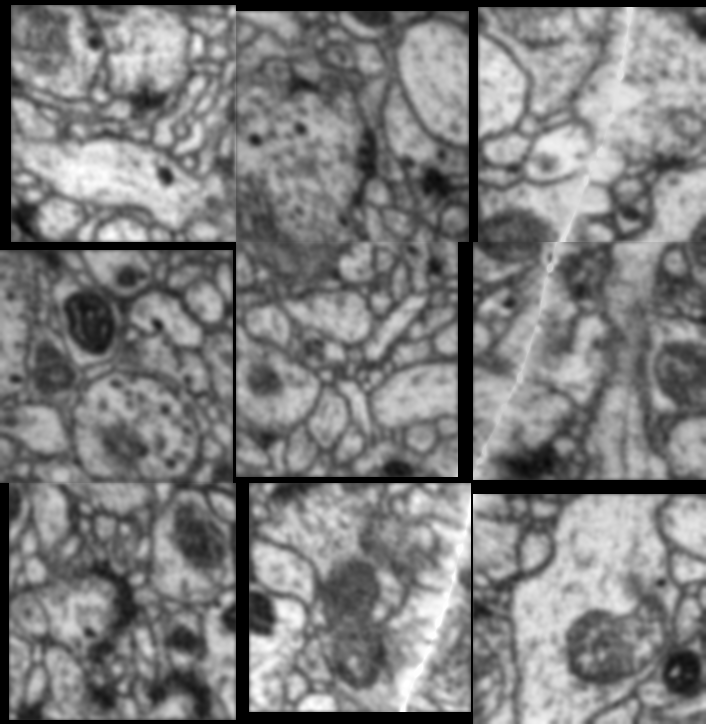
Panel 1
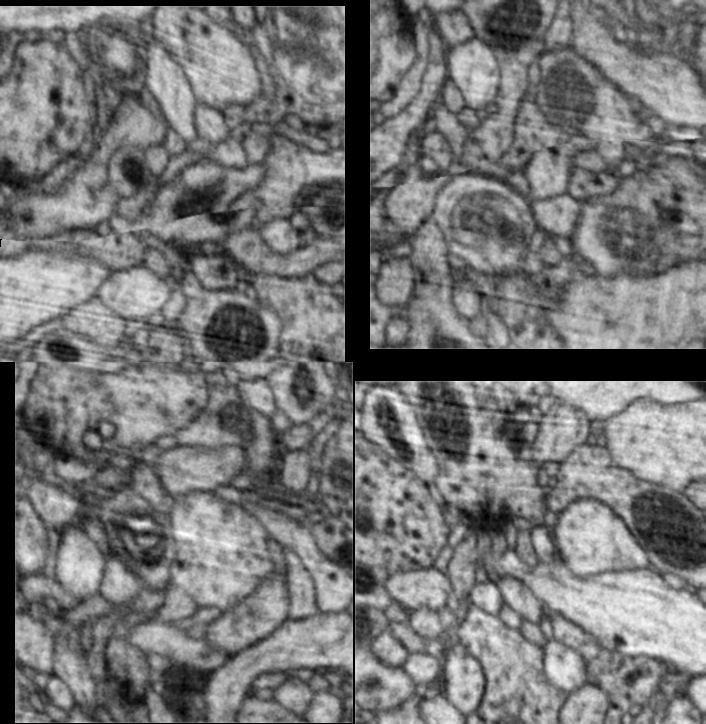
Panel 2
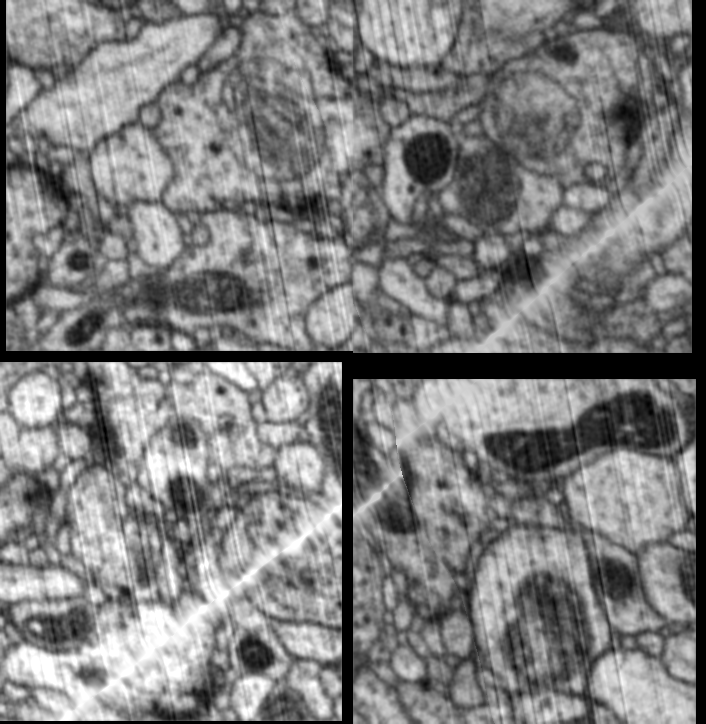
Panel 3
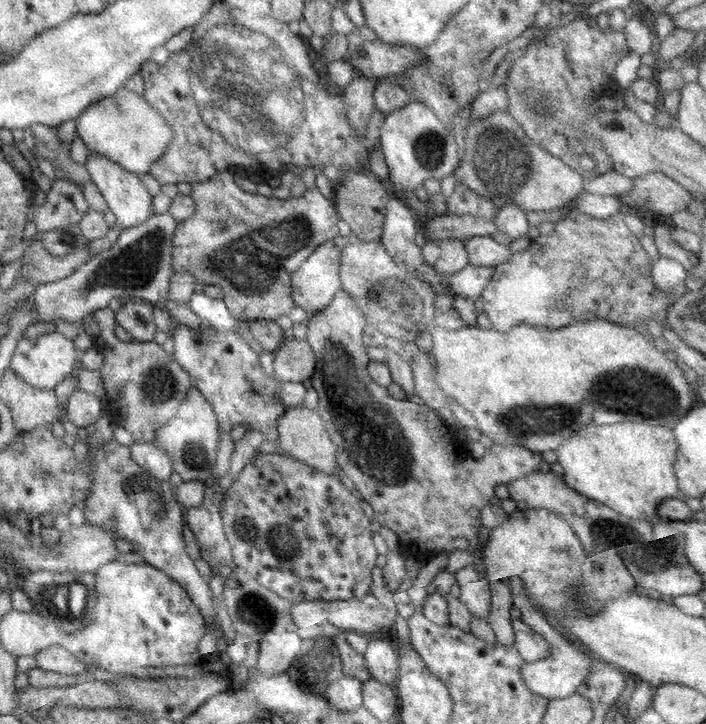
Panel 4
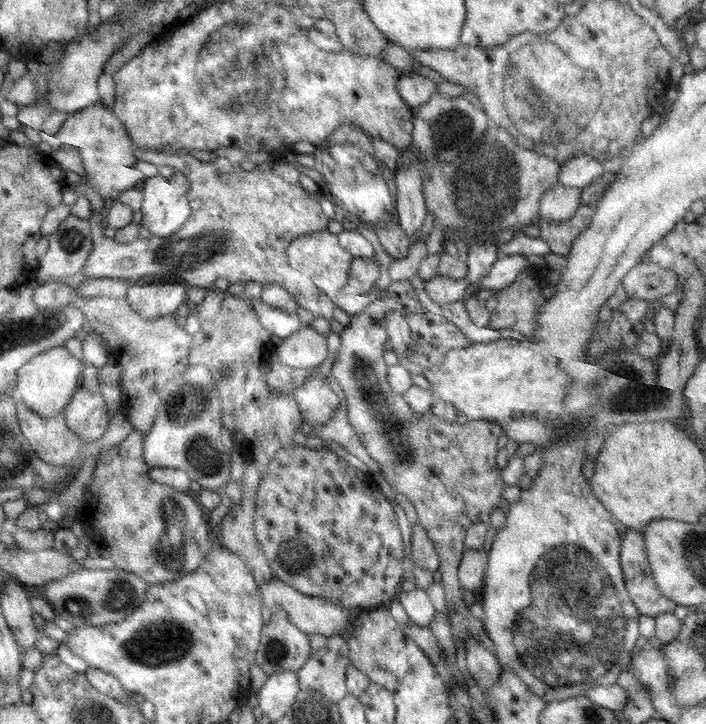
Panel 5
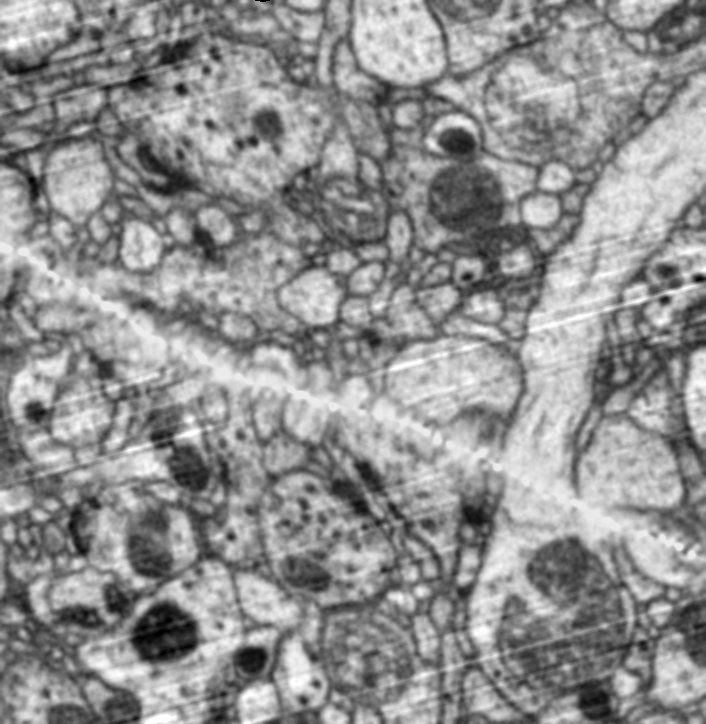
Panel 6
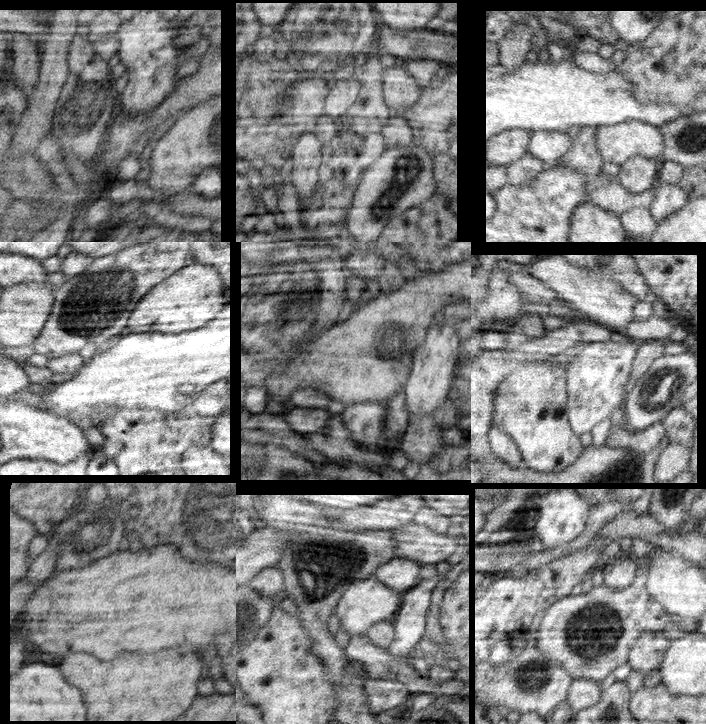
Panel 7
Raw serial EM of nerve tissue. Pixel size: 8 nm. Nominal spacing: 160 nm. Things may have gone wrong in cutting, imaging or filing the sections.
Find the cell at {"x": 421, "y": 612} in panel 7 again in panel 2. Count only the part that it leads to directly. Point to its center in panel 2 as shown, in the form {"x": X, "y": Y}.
{"x": 449, "y": 125}

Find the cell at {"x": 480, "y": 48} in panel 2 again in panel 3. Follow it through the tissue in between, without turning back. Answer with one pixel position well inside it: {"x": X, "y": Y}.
{"x": 421, "y": 156}

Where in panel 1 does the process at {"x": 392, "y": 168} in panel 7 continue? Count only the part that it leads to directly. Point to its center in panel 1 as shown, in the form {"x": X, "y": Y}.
{"x": 332, "y": 417}

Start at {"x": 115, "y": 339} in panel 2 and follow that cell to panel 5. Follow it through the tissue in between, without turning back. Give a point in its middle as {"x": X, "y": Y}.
{"x": 51, "y": 441}

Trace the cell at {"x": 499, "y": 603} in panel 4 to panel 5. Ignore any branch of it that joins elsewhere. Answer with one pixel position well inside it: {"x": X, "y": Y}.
{"x": 483, "y": 665}

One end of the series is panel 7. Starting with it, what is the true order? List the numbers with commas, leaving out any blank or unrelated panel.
7, 2, 4, 3, 5, 6, 1

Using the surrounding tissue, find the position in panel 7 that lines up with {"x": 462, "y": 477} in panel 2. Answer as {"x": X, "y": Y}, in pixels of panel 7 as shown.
{"x": 596, "y": 18}

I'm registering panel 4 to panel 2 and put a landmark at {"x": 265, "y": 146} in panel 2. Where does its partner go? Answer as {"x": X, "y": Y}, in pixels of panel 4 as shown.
{"x": 204, "y": 197}

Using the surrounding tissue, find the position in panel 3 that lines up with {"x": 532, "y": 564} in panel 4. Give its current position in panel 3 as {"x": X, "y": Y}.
{"x": 533, "y": 591}

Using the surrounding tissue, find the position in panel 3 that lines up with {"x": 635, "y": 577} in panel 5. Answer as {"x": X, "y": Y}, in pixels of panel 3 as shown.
{"x": 613, "y": 593}

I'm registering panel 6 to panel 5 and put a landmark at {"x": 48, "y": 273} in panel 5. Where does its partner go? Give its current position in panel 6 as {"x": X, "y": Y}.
{"x": 38, "y": 289}

